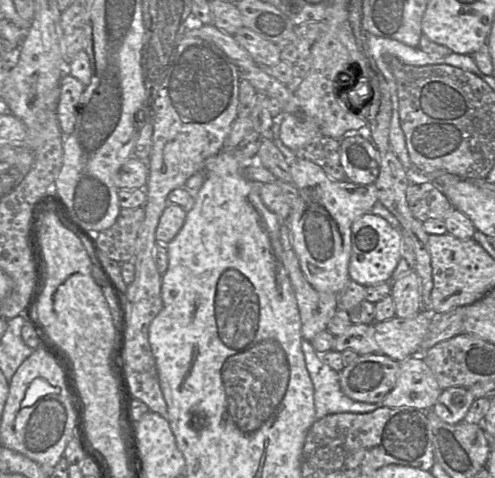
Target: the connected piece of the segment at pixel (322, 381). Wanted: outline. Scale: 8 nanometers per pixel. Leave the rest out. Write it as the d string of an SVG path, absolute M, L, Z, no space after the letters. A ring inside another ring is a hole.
M303 340L301 347L305 358L306 368L314 387L314 407L316 419L335 413L358 413L358 410L365 410L367 412L367 409L375 410L376 406L380 404L380 402L357 402L347 397L340 387L339 372L322 363L319 359L318 353L314 350L310 341Z

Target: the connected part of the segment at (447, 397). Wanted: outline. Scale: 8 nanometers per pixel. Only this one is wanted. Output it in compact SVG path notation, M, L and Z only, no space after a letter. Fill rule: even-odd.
M446 388L442 390L431 409L442 421L457 424L463 422L475 399L468 388Z

